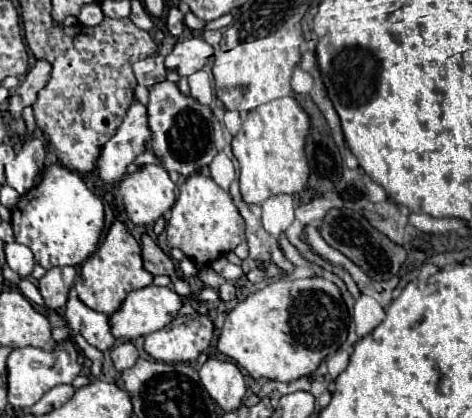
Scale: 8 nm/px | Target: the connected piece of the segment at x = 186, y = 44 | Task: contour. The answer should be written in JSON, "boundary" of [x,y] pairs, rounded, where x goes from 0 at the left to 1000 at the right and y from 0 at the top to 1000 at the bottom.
{"boundary":[[[424,89],[381,93],[369,108],[364,127],[352,136],[352,165],[373,170],[381,184],[398,184],[424,170],[441,151],[445,132],[449,132],[449,112],[432,93]]]}

